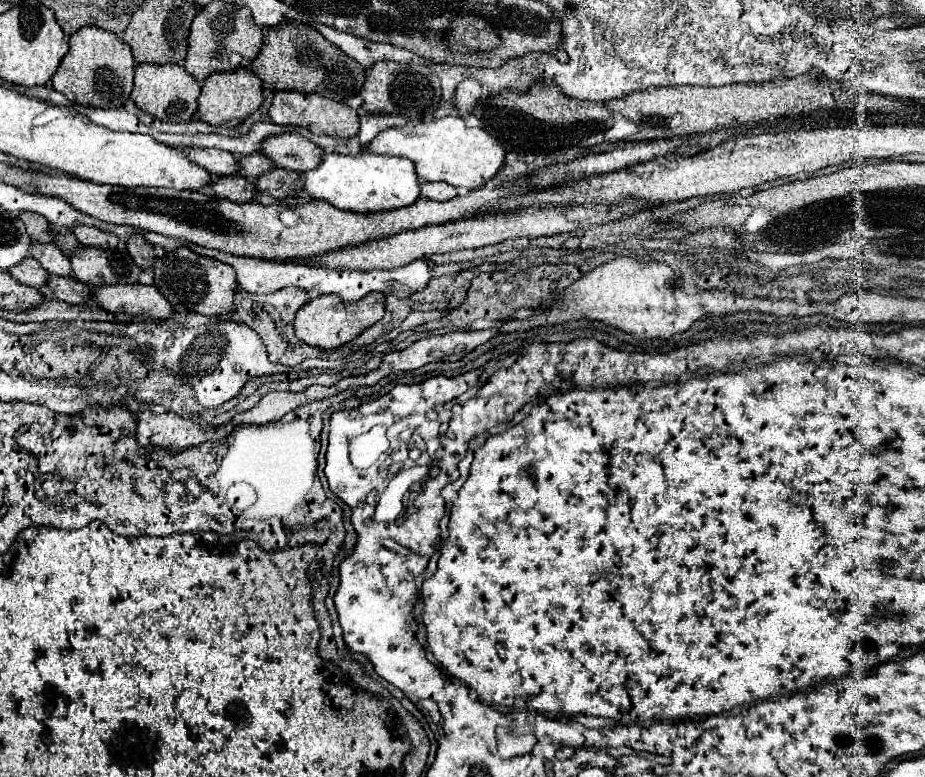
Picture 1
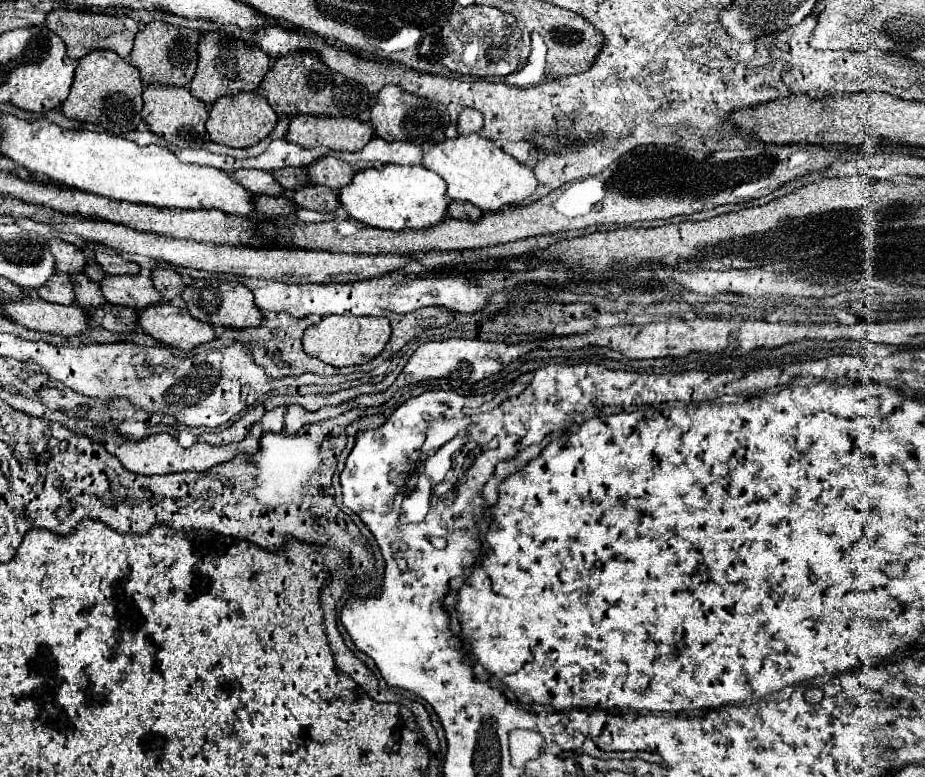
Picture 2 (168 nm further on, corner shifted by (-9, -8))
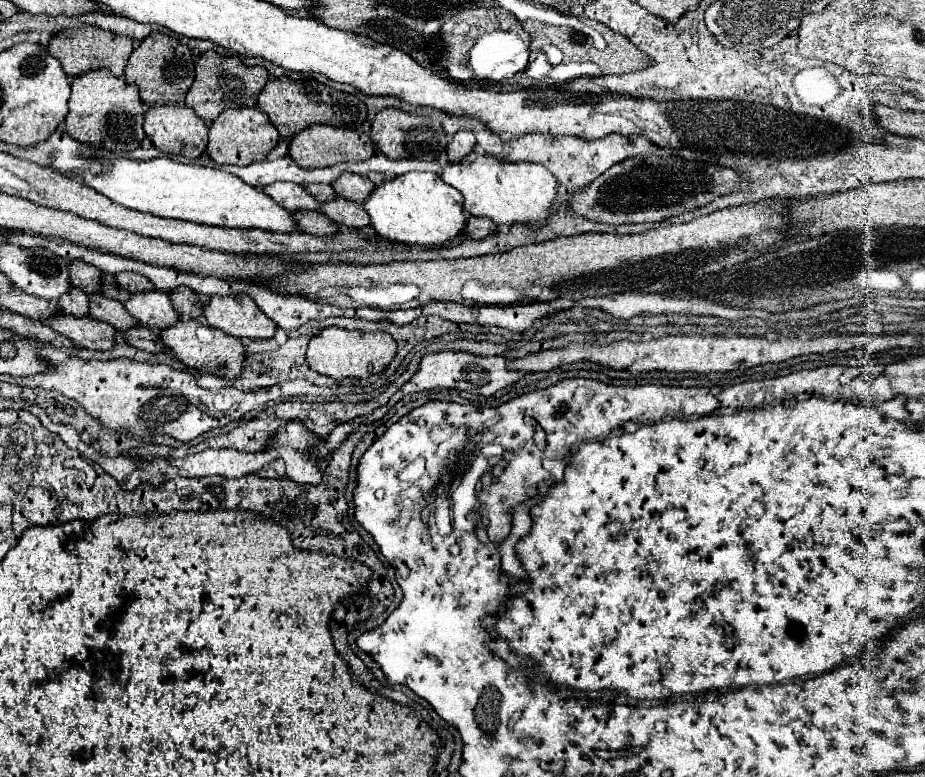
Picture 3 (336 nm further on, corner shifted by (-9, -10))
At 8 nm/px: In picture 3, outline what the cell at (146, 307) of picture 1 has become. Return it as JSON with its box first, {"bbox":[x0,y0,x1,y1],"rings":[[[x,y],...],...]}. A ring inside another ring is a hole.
{"bbox":[161,320,245,378],"rings":[[[179,320],[175,326],[161,330],[163,344],[173,350],[173,354],[189,368],[201,374],[215,374],[219,378],[239,378],[245,362],[245,346],[239,338],[225,334],[223,330],[205,326],[199,320]]]}

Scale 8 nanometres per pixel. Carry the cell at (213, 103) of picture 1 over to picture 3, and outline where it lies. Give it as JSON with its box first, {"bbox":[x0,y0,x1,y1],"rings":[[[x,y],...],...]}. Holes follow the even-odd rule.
{"bbox":[207,108,279,166],"rings":[[[237,108],[223,112],[209,128],[207,154],[215,164],[235,164],[247,166],[251,162],[265,160],[265,156],[275,148],[279,140],[277,128],[259,108]]]}

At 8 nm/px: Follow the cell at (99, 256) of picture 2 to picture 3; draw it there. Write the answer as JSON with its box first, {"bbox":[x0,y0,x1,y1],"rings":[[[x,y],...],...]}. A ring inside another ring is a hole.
{"bbox":[115,272,155,294],"rings":[[[119,272],[115,278],[117,278],[119,286],[123,286],[129,294],[155,290],[155,286],[151,284],[151,280],[145,278],[145,276],[141,276],[141,274],[137,274],[137,272]]]}

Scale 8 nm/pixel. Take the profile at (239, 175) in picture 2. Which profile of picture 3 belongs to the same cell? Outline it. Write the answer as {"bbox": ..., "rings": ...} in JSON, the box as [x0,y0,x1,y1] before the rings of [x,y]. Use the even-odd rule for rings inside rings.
{"bbox":[263,182,321,212],"rings":[[[275,182],[267,188],[263,188],[263,192],[267,196],[271,196],[277,204],[281,204],[283,208],[297,212],[297,210],[321,210],[321,204],[307,192],[303,190],[303,186],[297,184],[287,184],[287,182]]]}

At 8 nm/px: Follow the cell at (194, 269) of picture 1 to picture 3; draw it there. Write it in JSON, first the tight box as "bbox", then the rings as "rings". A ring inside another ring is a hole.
{"bbox":[203,294,275,340],"rings":[[[247,294],[237,296],[211,296],[203,308],[209,326],[219,328],[235,338],[265,340],[273,338],[275,324],[259,312],[257,304]]]}

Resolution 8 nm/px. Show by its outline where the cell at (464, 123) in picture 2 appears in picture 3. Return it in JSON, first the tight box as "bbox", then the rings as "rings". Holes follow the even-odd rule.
{"bbox":[447,132,475,162],"rings":[[[457,132],[451,140],[451,144],[447,146],[447,160],[455,162],[457,158],[463,158],[465,154],[469,154],[475,146],[475,134],[473,132]]]}

